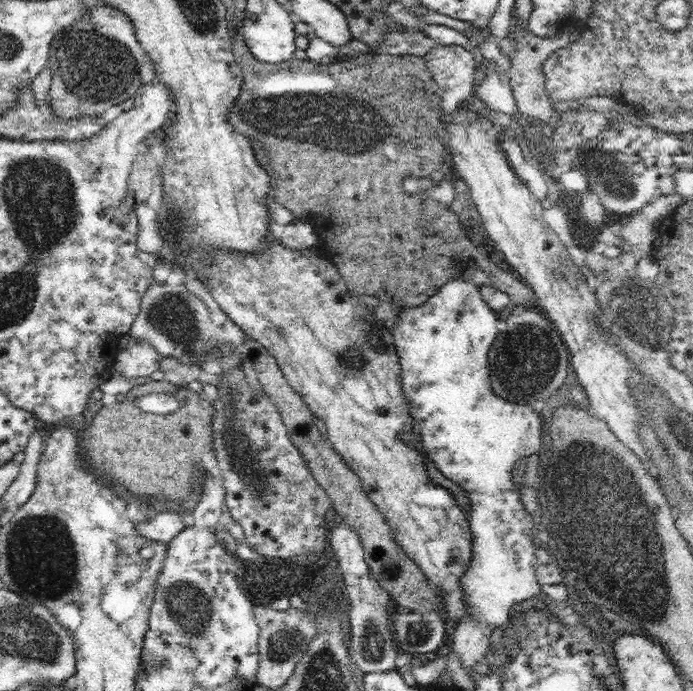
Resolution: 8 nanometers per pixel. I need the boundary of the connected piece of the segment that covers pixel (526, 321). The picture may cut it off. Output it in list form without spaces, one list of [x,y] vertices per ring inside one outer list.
[[[538,309],[503,317],[504,332],[499,332],[488,353],[492,391],[512,403],[528,404],[531,399],[548,402],[552,392],[563,386],[571,363],[563,336],[549,315]]]

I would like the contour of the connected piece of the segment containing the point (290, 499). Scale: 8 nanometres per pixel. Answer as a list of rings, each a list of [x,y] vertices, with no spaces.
[[[225,370],[220,398],[213,408],[213,448],[221,469],[229,522],[242,526],[245,541],[257,553],[272,558],[322,554],[328,540],[324,514],[332,502],[294,446],[272,398],[254,394],[242,370]]]

